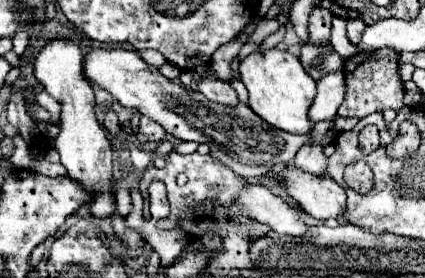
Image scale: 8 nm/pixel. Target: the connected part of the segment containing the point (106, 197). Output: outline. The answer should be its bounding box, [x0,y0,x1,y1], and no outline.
[34,38,116,218]

